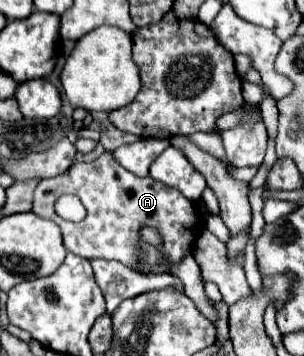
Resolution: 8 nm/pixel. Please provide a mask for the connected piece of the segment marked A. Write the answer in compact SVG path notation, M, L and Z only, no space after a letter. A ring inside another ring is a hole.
M109 151L97 161L73 163L67 173L43 179L35 189L33 213L43 219L51 219L61 227L67 251L85 259L115 259L127 267L135 267L135 257L139 251L145 251L149 265L155 265L161 259L157 249L139 241L141 225L153 225L161 231L163 253L171 261L179 261L187 251L191 251L197 235L203 229L203 219L197 205L193 207L193 203L181 191L151 177L135 177L131 171L121 167ZM61 195L75 195L81 199L87 209L87 217L81 223L65 221L55 213L55 201Z

